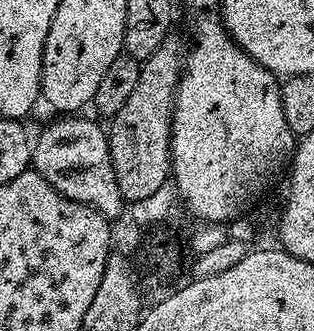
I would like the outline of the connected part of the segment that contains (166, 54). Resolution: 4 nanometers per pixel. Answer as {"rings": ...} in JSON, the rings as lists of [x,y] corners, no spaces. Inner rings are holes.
{"rings":[[[171,33],[141,63],[139,82],[135,85],[130,99],[119,109],[119,113],[111,116],[107,123],[109,137],[109,152],[111,153],[111,165],[115,169],[115,181],[119,185],[119,193],[123,193],[126,204],[132,205],[159,192],[161,187],[170,182],[173,170],[173,158],[171,157],[171,129],[173,128],[173,106],[177,96],[177,83],[181,79],[181,73],[185,69],[185,57],[187,54],[186,40],[181,40],[177,33]]]}

